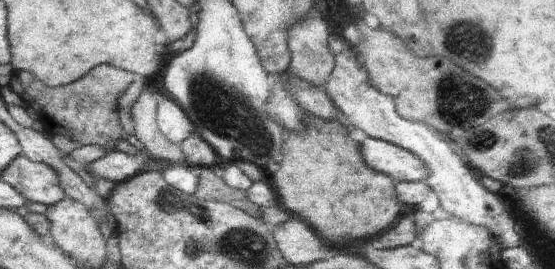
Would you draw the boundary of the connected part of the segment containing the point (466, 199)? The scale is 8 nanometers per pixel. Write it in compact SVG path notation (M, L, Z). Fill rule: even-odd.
M334 29L328 38L330 51L334 56L334 67L323 83L322 89L331 97L333 104L340 113L358 129L368 133L374 139L382 139L388 143L396 143L398 147L414 151L418 155L428 171L430 177L426 183L432 187L432 191L439 199L439 210L445 217L454 217L458 220L486 226L507 248L518 245L518 233L514 229L514 223L510 215L506 213L502 201L498 203L498 197L492 195L492 185L484 185L484 181L478 183L474 173L468 169L468 165L452 151L452 147L438 137L438 133L426 125L413 122L398 115L395 108L395 99L388 94L378 91L369 80L369 73L363 66L363 61L357 51L348 43L338 29ZM491 188L491 193L488 190Z

